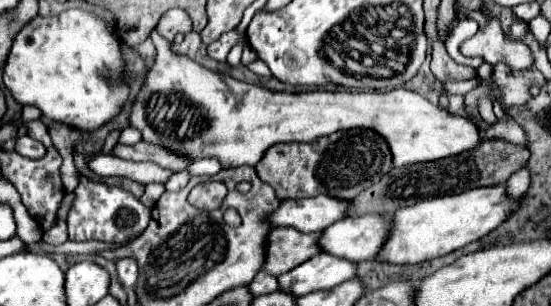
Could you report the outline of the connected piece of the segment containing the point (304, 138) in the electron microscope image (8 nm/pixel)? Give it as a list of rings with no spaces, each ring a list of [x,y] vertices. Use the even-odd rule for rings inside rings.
[[[150,32],[150,38],[158,50],[156,62],[152,70],[146,76],[144,88],[138,92],[130,122],[134,128],[142,132],[142,140],[166,146],[174,152],[188,154],[194,160],[216,156],[224,168],[236,168],[236,166],[256,166],[258,160],[264,156],[264,152],[280,142],[312,142],[320,136],[334,134],[338,130],[350,130],[350,128],[372,128],[380,136],[386,138],[394,166],[408,166],[418,162],[432,162],[440,158],[448,158],[454,154],[462,154],[466,150],[474,150],[480,144],[480,132],[478,126],[468,116],[452,114],[440,106],[430,104],[420,94],[406,90],[406,88],[394,88],[390,92],[306,92],[306,94],[290,94],[290,92],[272,92],[254,84],[246,84],[240,80],[234,80],[226,74],[212,72],[190,58],[172,54],[170,44],[156,32]]]

